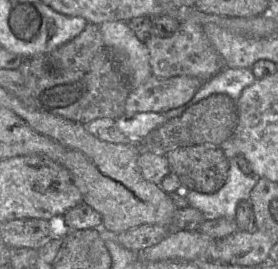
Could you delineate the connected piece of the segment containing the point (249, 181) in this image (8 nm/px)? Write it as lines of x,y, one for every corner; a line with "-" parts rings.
229,159
230,167
225,185
214,194
182,191
189,206
200,211
205,221
234,219
240,202
249,200
259,177
245,175
236,161

